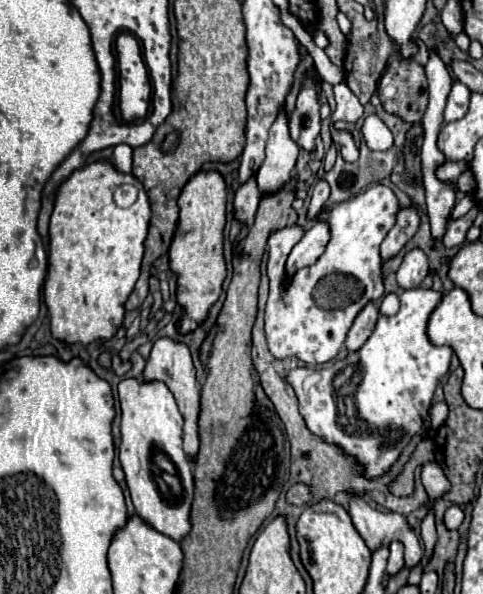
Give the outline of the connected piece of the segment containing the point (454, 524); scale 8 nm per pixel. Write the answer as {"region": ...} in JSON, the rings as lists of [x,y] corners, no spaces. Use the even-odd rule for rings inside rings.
{"region":[[[457,505],[449,507],[445,511],[445,525],[447,525],[447,529],[457,529],[461,523],[463,523],[463,511],[461,511],[461,507],[457,507]]]}

